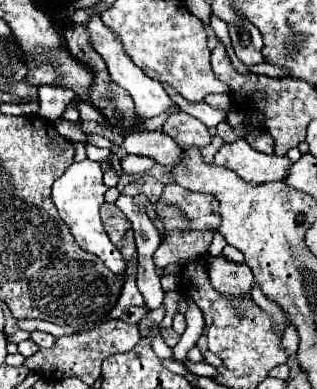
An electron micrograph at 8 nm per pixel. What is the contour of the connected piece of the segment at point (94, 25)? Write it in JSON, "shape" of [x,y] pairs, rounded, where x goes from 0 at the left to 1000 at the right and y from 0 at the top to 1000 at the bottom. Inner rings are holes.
{"shape":[[[293,41],[293,46],[274,57],[274,77],[281,77],[281,93],[287,93],[287,118],[293,118],[293,129],[300,129],[306,139],[319,139],[319,149],[331,154],[331,165],[338,165],[338,175],[344,175],[350,206],[356,206],[363,216],[375,216],[382,226],[394,226],[394,231],[420,247],[432,298],[483,303],[483,298],[502,298],[508,288],[521,288],[527,278],[546,272],[546,262],[539,262],[539,252],[527,247],[527,237],[514,231],[514,221],[508,221],[502,211],[476,206],[470,195],[457,195],[457,190],[438,180],[438,170],[420,165],[420,154],[394,139],[375,93],[369,93],[350,72],[338,72],[338,67],[319,57],[312,41]]]}

